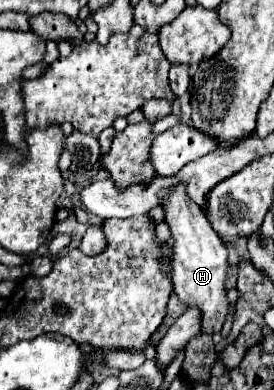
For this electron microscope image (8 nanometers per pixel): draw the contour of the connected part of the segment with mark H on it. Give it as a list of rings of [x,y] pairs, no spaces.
[[[175,186],[165,200],[165,222],[171,226],[171,236],[175,238],[173,246],[173,288],[179,302],[185,308],[197,308],[201,312],[201,334],[219,334],[225,316],[227,316],[227,248],[221,238],[215,234],[207,222],[201,206],[191,202],[183,194],[183,186]]]

